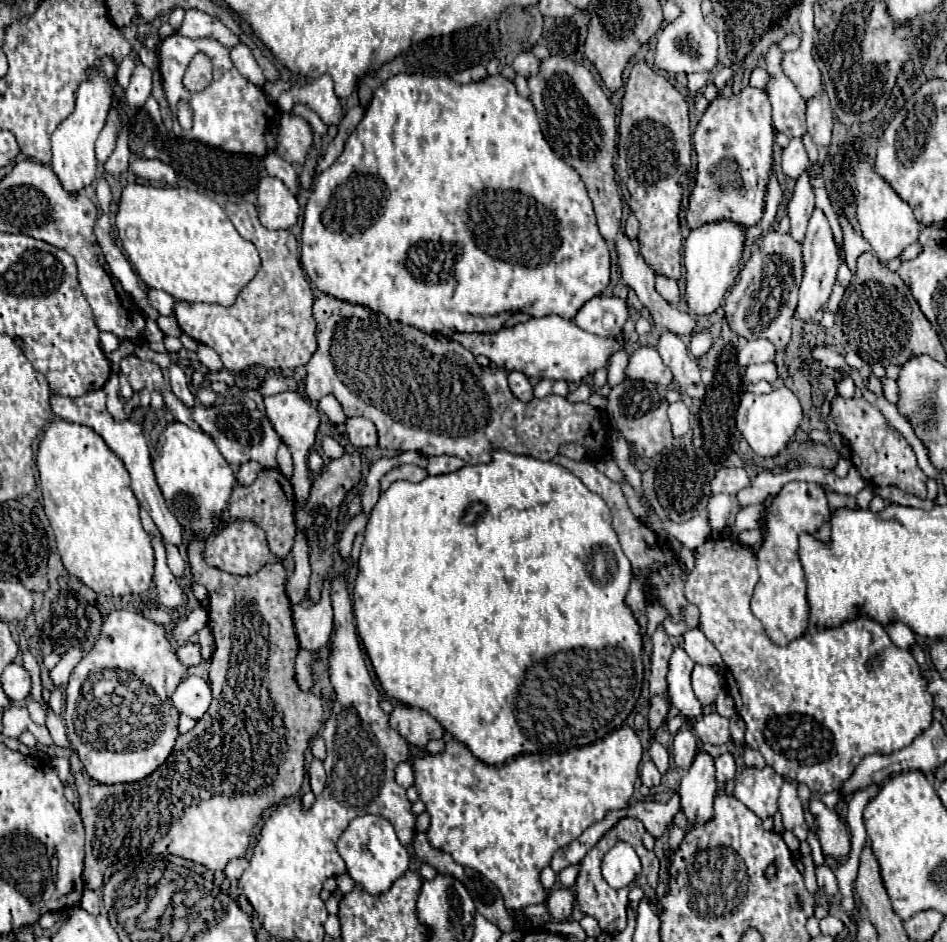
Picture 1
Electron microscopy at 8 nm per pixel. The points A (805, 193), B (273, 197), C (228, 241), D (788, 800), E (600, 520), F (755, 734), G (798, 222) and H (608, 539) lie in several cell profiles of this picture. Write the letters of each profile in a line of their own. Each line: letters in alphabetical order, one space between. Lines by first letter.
A G
B
C
D
E H
F

